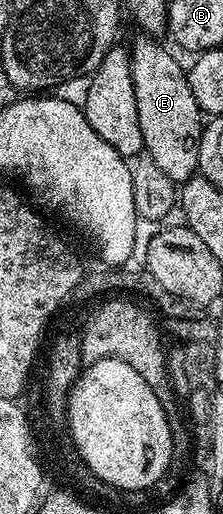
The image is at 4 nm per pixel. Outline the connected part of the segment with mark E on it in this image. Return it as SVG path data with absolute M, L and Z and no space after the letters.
M146 34L136 35L136 40L129 44L131 54L131 77L133 78L133 94L137 98L137 122L141 126L141 138L146 155L157 162L162 173L176 182L184 182L196 175L199 166L199 147L201 134L205 127L204 113L199 111L193 98L193 90L189 90L189 82L184 65L179 65L165 49L159 45L158 39Z

